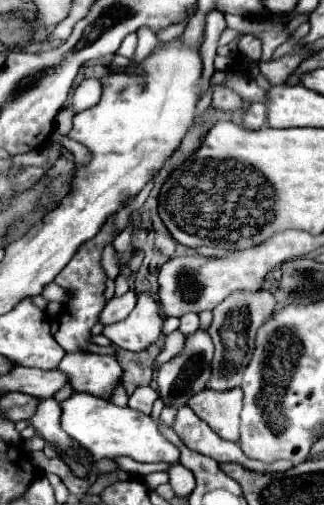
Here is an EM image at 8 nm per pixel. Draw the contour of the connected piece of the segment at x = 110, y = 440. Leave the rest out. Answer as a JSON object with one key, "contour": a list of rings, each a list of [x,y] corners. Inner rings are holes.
{"contour":[[[73,392],[69,400],[61,402],[61,410],[63,410],[61,428],[73,440],[85,446],[91,454],[97,454],[97,460],[129,456],[137,462],[179,464],[179,448],[173,446],[159,432],[155,420],[143,412],[137,412],[133,408],[119,408],[111,404],[109,400],[103,400],[93,394],[85,394],[85,392]]]}

